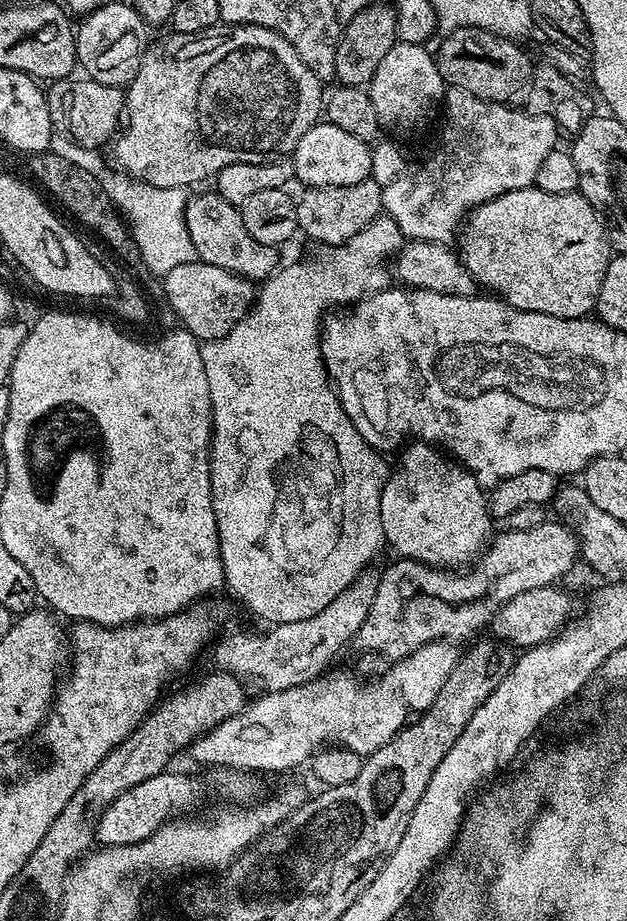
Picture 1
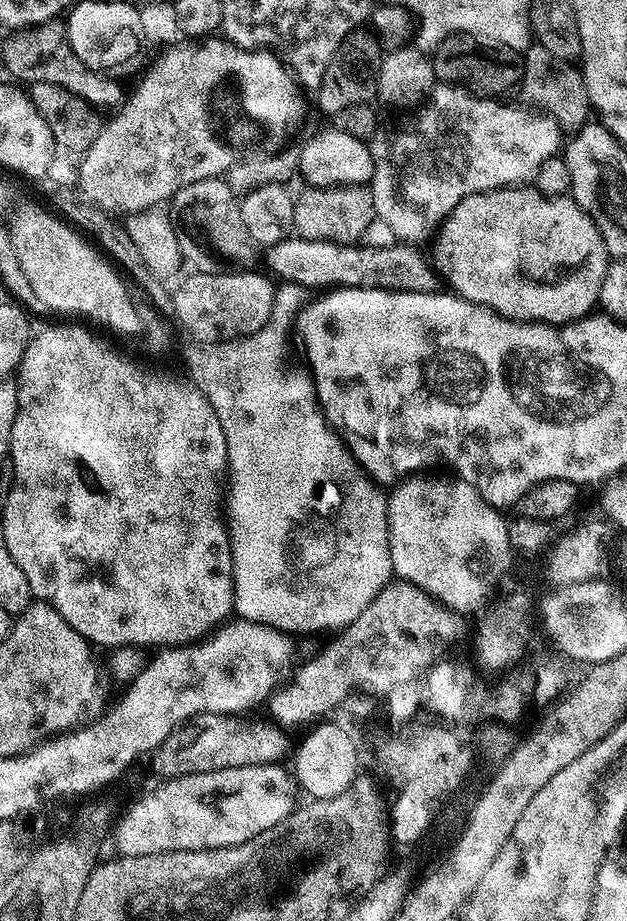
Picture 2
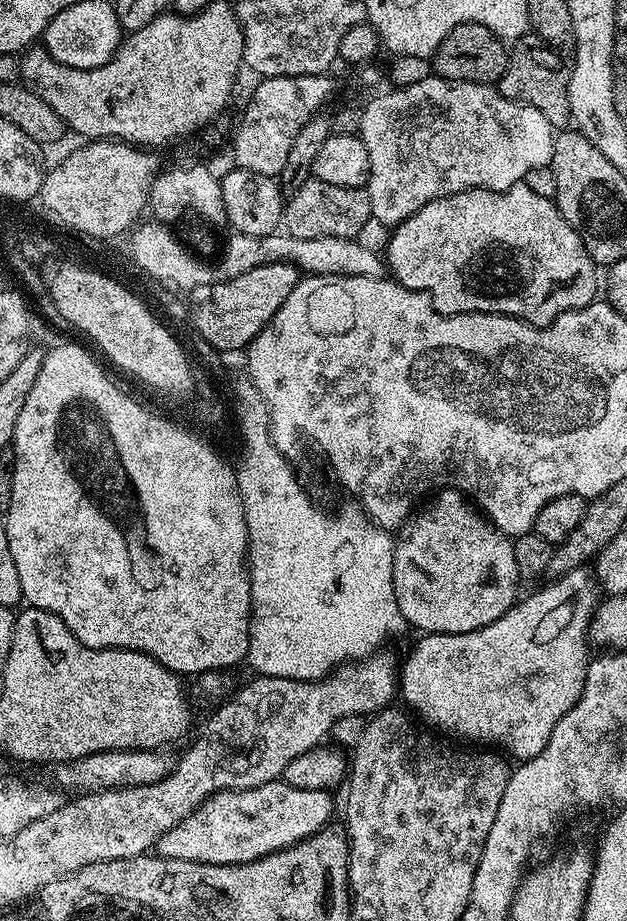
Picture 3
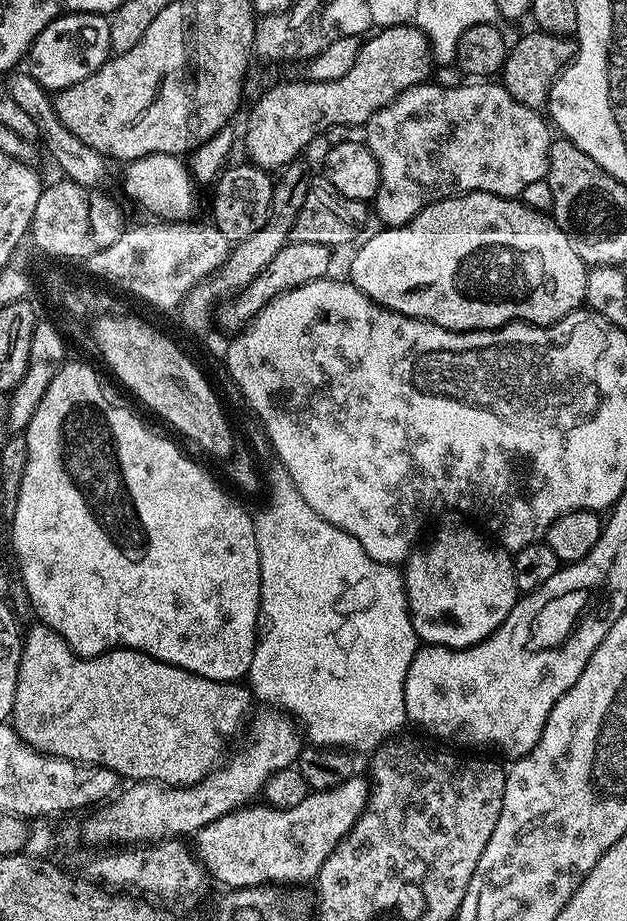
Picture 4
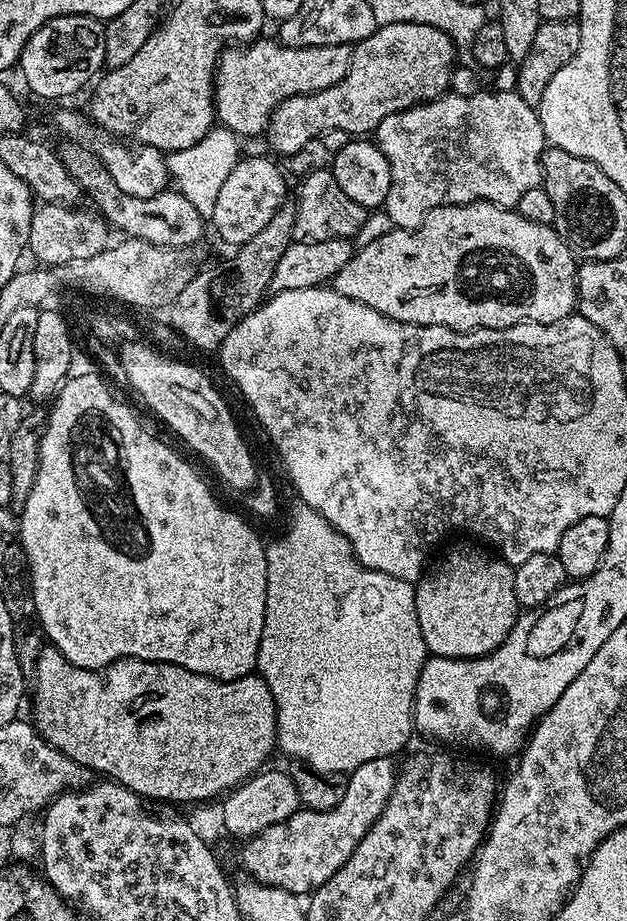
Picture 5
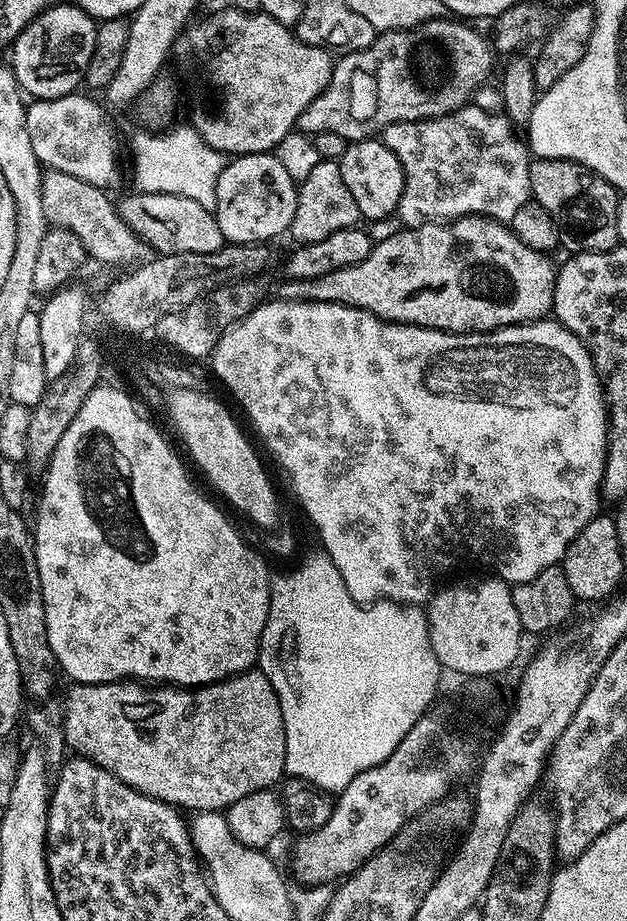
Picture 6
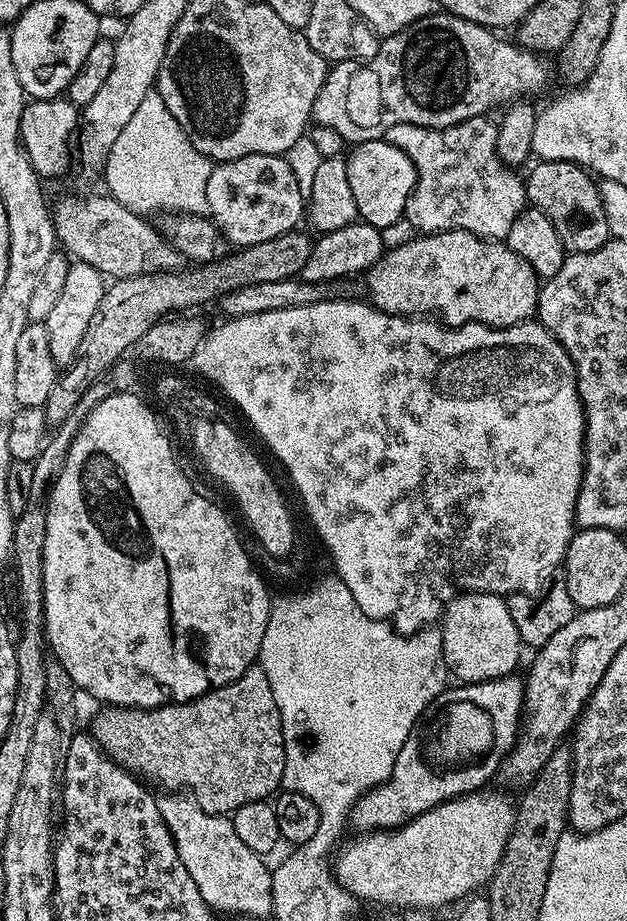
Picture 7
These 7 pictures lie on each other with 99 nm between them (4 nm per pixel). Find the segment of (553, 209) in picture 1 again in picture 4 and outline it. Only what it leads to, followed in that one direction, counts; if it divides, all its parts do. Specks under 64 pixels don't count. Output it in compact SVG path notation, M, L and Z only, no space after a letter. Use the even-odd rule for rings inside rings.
M465 192L463 196L447 196L444 200L426 206L410 222L399 226L384 226L370 242L359 245L352 256L352 265L346 273L347 279L368 295L376 304L394 310L398 314L413 316L419 320L428 320L432 324L442 326L451 332L479 332L482 328L502 328L505 324L523 322L547 326L557 324L563 316L569 316L585 303L586 282L588 281L589 265L574 250L567 234L556 225L551 215L536 212L526 206L519 198L495 196L489 192Z

